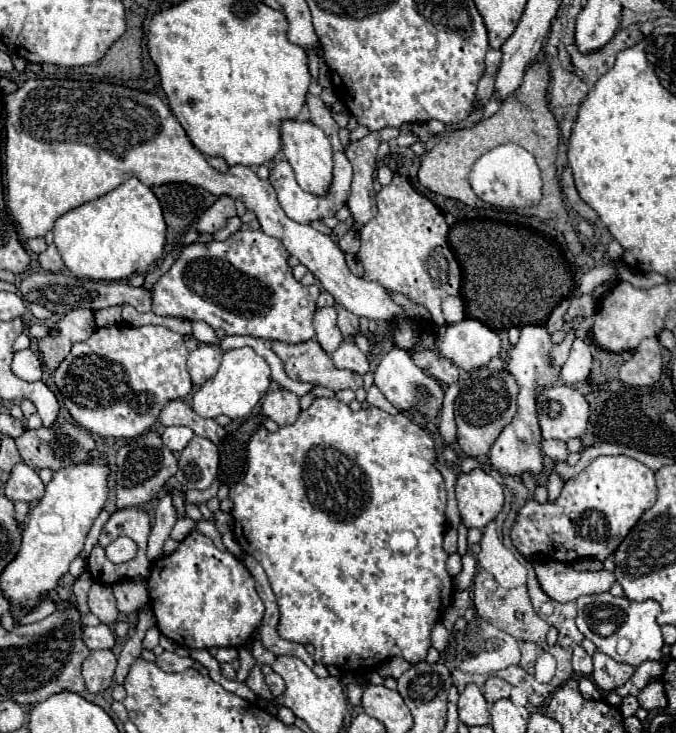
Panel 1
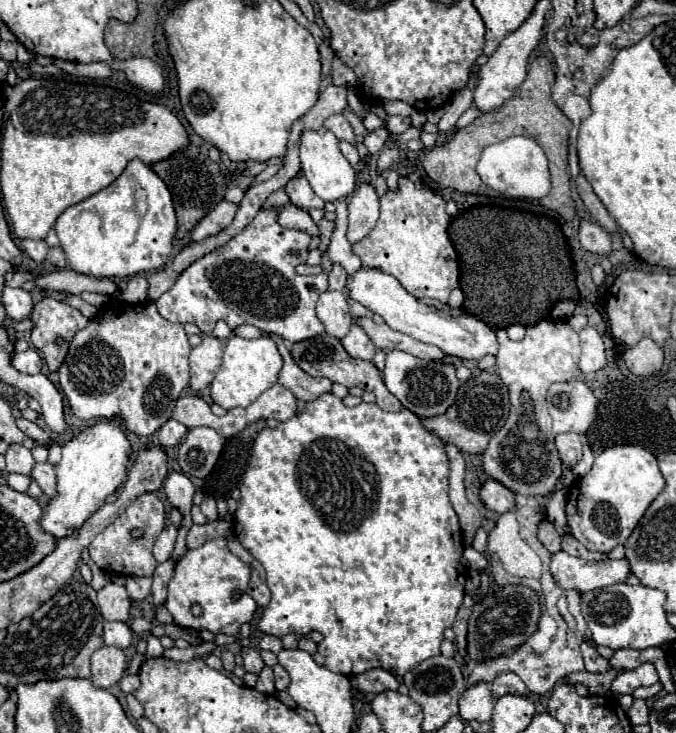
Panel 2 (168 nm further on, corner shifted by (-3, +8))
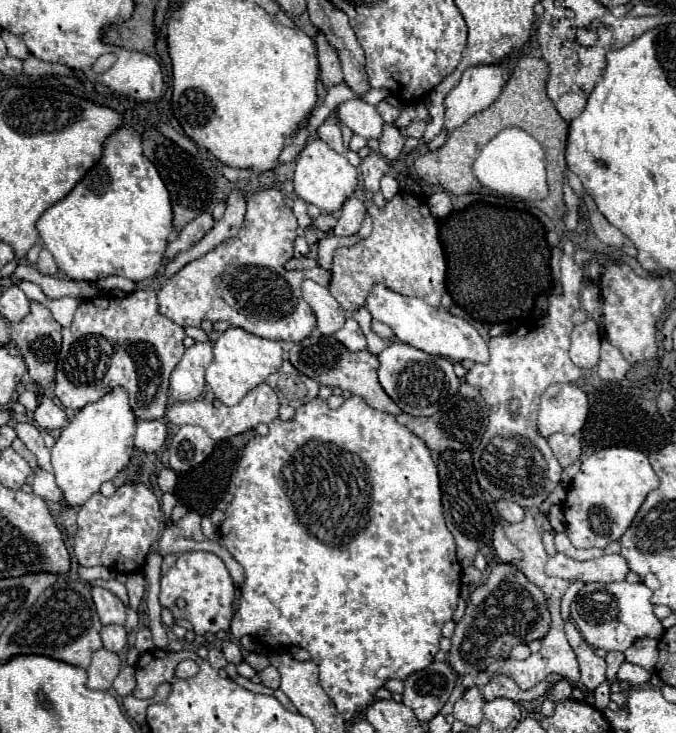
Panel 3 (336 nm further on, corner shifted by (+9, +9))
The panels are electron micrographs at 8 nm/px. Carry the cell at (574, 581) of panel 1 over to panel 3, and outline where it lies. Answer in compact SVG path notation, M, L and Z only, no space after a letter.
M556 553L548 559L546 573L550 577L560 577L566 581L614 583L624 581L628 573L628 563L622 559L622 555L602 555L594 561L576 561L562 553Z

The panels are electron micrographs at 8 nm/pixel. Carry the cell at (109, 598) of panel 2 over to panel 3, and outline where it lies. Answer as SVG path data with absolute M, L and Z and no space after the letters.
M94 587L92 589L92 601L94 601L96 613L98 613L102 625L110 625L110 623L124 625L126 609L124 609L122 601L114 593L110 593L104 587Z

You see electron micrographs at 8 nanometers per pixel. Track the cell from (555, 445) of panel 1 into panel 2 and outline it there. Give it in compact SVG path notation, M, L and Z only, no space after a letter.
M558 434L556 436L556 448L560 454L560 460L566 466L576 466L582 458L582 440L578 434Z

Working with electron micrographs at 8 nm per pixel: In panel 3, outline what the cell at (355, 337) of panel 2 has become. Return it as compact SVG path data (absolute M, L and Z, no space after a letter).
M346 319L344 327L334 335L348 351L364 351L366 349L366 337L358 323L354 319Z

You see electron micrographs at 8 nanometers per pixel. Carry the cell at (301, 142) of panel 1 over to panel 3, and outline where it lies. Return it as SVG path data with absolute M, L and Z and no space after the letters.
M316 137L316 139L308 141L296 157L294 191L306 203L312 203L312 205L320 207L322 211L334 213L356 191L356 169L348 163L348 159L344 155L338 155L322 139Z

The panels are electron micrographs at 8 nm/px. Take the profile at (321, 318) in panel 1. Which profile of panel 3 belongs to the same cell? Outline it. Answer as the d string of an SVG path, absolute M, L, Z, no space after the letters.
M310 279L302 283L302 297L312 307L318 319L318 331L324 335L334 335L346 321L344 309L340 303L330 295L328 287L322 287Z

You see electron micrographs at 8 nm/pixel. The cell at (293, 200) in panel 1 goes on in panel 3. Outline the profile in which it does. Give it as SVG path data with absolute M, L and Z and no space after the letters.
M332 113L320 127L318 127L318 137L322 141L326 141L336 153L344 151L344 143L342 143L342 135L340 135L340 123L336 119L336 113Z

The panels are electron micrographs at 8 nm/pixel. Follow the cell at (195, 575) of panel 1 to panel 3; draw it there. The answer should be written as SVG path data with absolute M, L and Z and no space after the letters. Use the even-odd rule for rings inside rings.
M206 551L182 553L174 563L174 567L160 579L160 605L170 609L176 621L188 619L196 635L228 631L230 621L234 617L234 597L236 597L236 587L232 583L226 565L222 563L220 557ZM178 597L186 599L188 603L186 609L176 607Z

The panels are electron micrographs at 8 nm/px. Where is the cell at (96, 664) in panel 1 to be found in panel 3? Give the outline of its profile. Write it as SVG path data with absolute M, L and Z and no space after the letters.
M98 649L96 653L92 653L90 667L86 669L88 673L86 687L88 689L110 689L118 671L120 671L118 655L108 649Z

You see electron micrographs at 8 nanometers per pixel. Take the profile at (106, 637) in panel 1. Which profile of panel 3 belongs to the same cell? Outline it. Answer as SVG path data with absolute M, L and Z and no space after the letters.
M104 625L100 631L102 643L108 651L122 651L126 647L126 629L122 625Z

